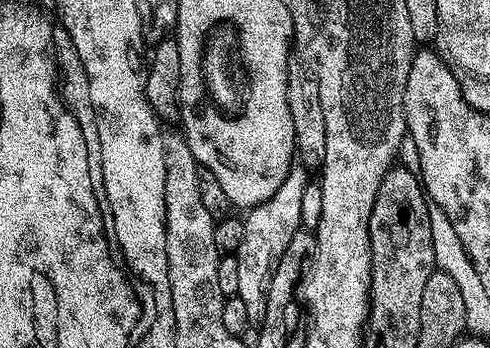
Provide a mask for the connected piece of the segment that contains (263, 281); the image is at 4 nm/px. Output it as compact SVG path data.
M292 164L289 175L281 182L281 187L265 199L265 203L256 205L246 214L243 221L243 238L239 241L239 250L234 254L237 259L237 296L241 303L245 303L245 312L248 313L251 325L262 325L267 310L267 296L269 283L279 257L289 245L289 239L300 232L303 220L301 219L301 198L305 195L305 187L309 184L308 170L302 165Z

